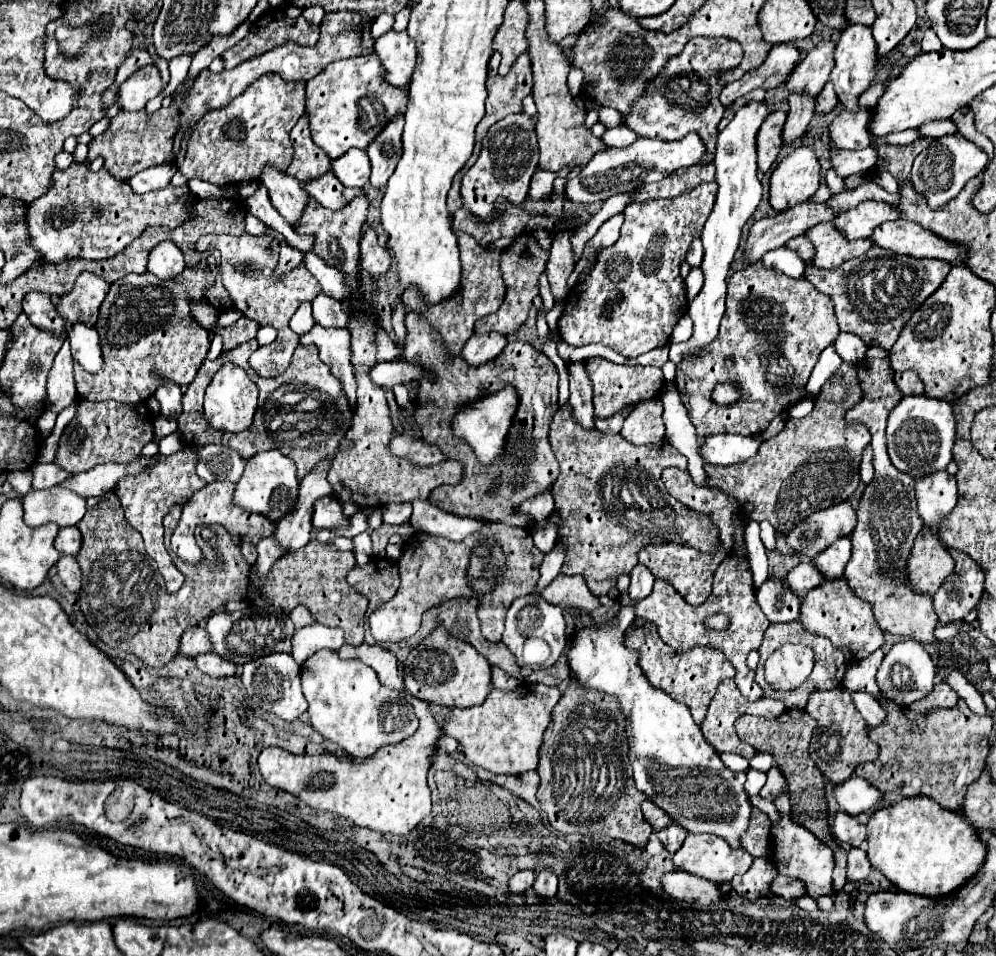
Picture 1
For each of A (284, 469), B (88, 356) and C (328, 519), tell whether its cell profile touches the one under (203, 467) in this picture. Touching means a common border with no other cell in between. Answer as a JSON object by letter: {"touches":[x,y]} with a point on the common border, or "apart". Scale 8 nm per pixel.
{"A":{"touches":[242,473]},"B":"apart","C":"apart"}

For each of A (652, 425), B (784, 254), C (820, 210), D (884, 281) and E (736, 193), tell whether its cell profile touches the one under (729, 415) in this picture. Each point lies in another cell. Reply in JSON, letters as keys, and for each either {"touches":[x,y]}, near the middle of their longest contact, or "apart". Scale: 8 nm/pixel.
{"A":"apart","B":{"touches":[779,271]},"C":{"touches":[753,262]},"D":{"touches":[825,295]},"E":{"touches":[720,321]}}

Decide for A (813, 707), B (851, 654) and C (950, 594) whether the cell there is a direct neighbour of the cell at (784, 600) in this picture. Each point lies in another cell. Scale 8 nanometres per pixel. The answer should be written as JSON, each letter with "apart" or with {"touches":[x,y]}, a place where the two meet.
{"A":"apart","B":{"touches":[800,609]},"C":"apart"}

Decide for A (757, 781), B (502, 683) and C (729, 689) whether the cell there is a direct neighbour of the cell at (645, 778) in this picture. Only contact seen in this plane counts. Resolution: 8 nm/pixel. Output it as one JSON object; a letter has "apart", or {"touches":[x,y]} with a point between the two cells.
{"A":{"touches":[744,783]},"B":"apart","C":{"touches":[707,740]}}

